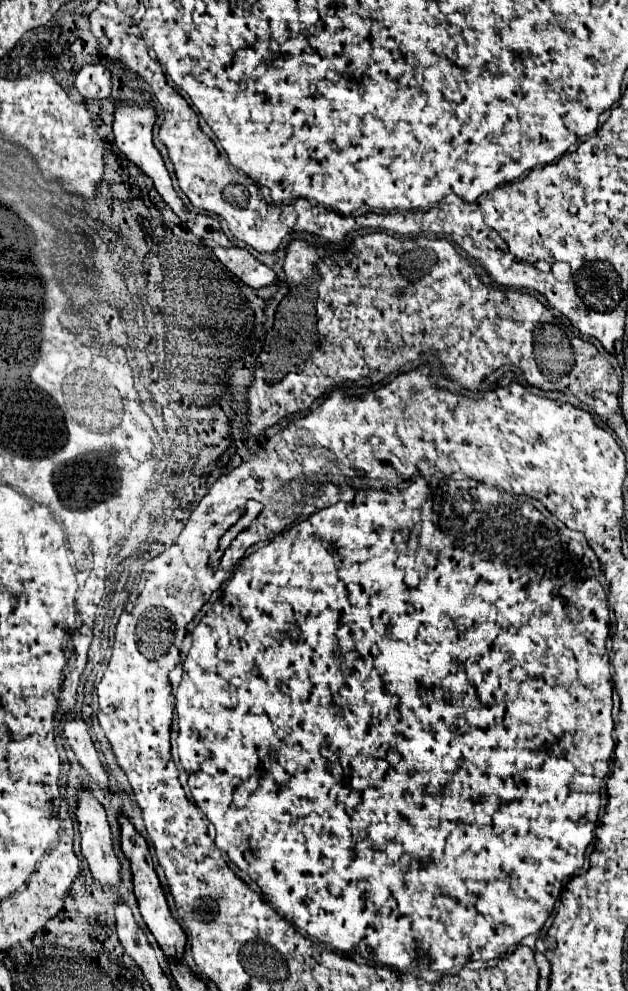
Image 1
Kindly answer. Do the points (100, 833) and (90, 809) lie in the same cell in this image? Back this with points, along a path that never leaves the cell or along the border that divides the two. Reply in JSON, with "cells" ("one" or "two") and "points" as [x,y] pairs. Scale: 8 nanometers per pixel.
{"cells":"one","points":[[97,821]]}

